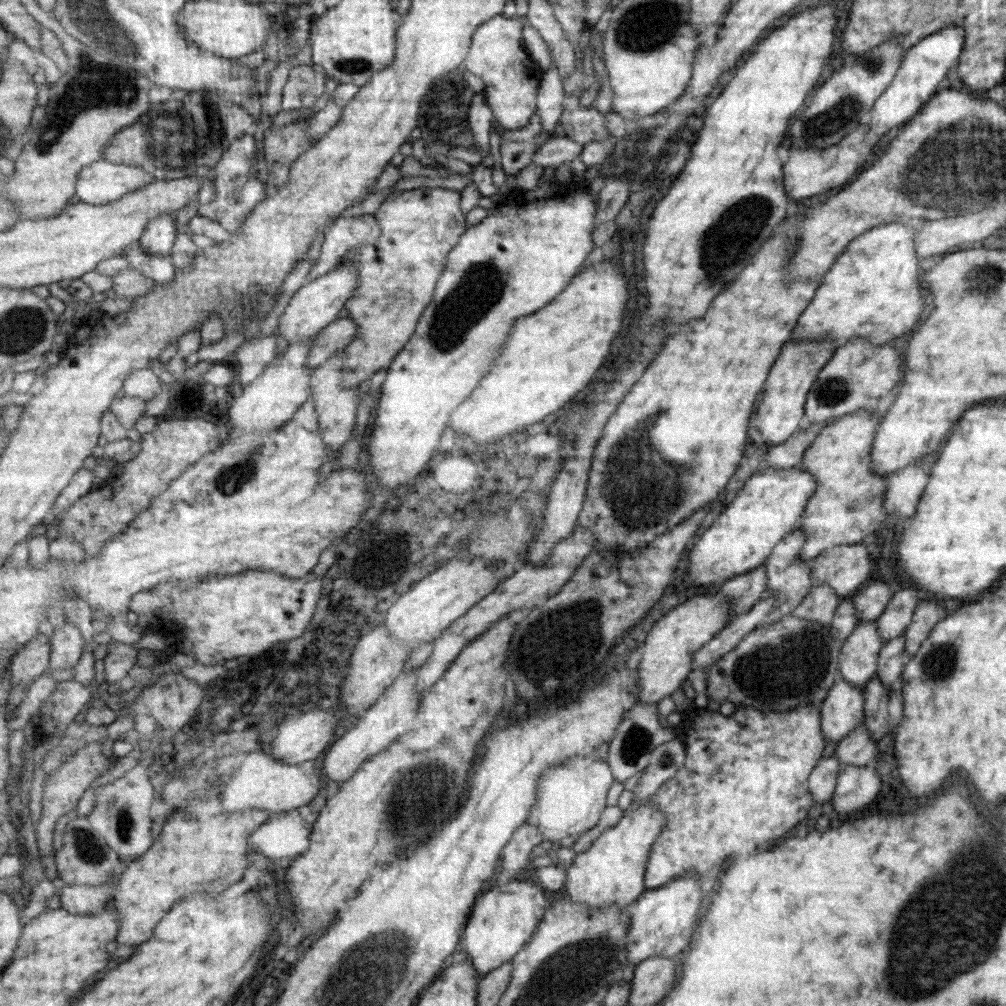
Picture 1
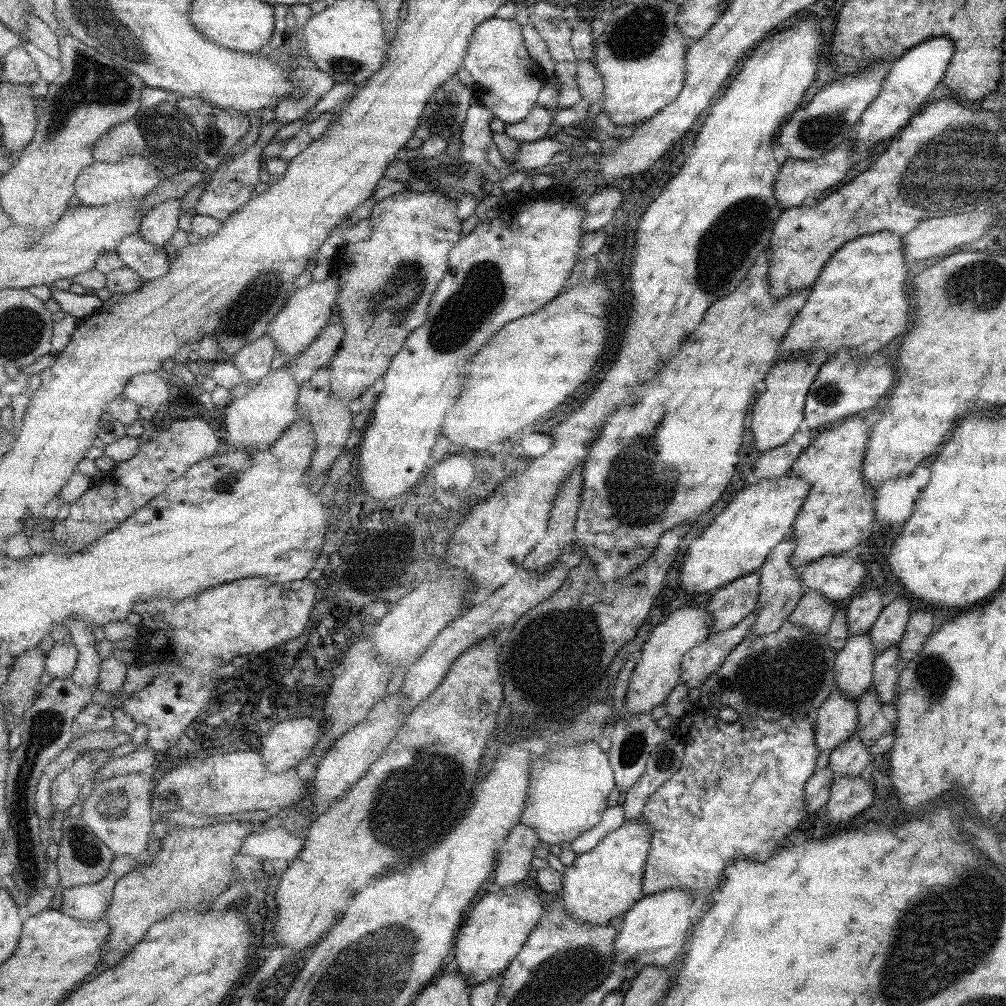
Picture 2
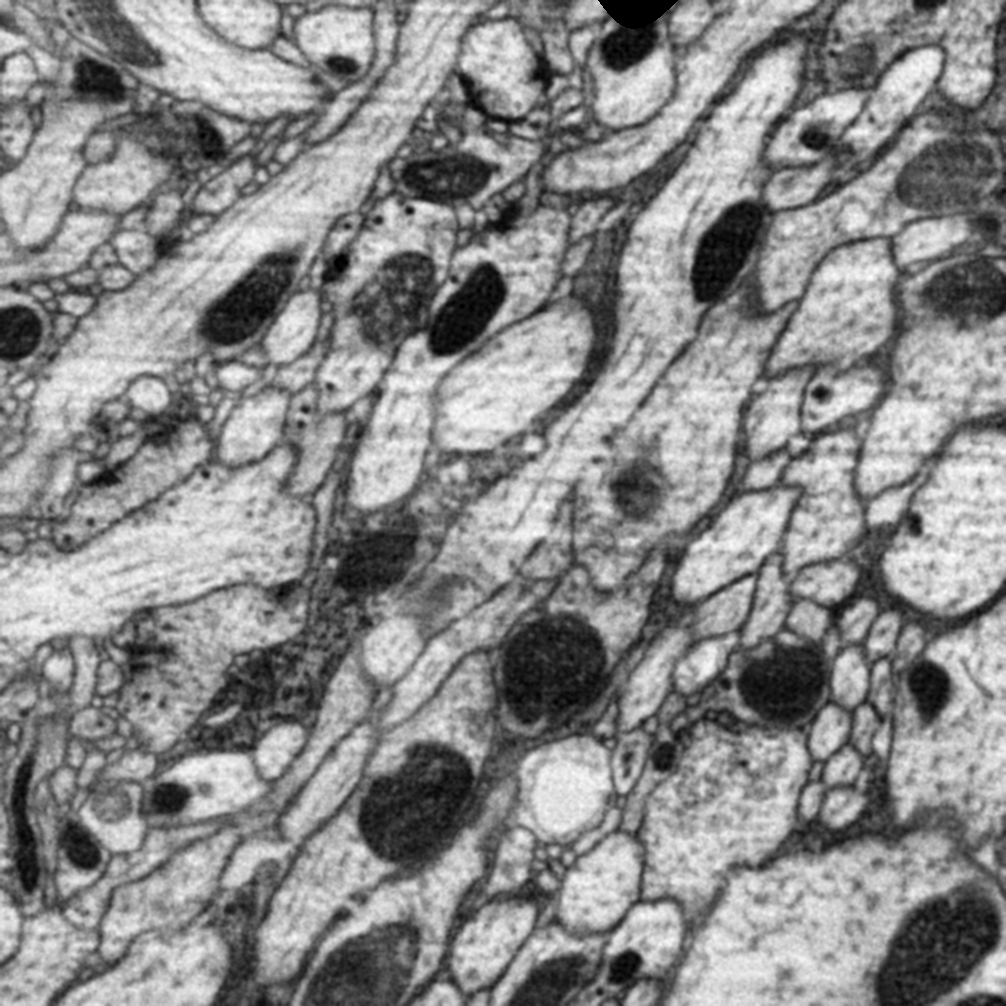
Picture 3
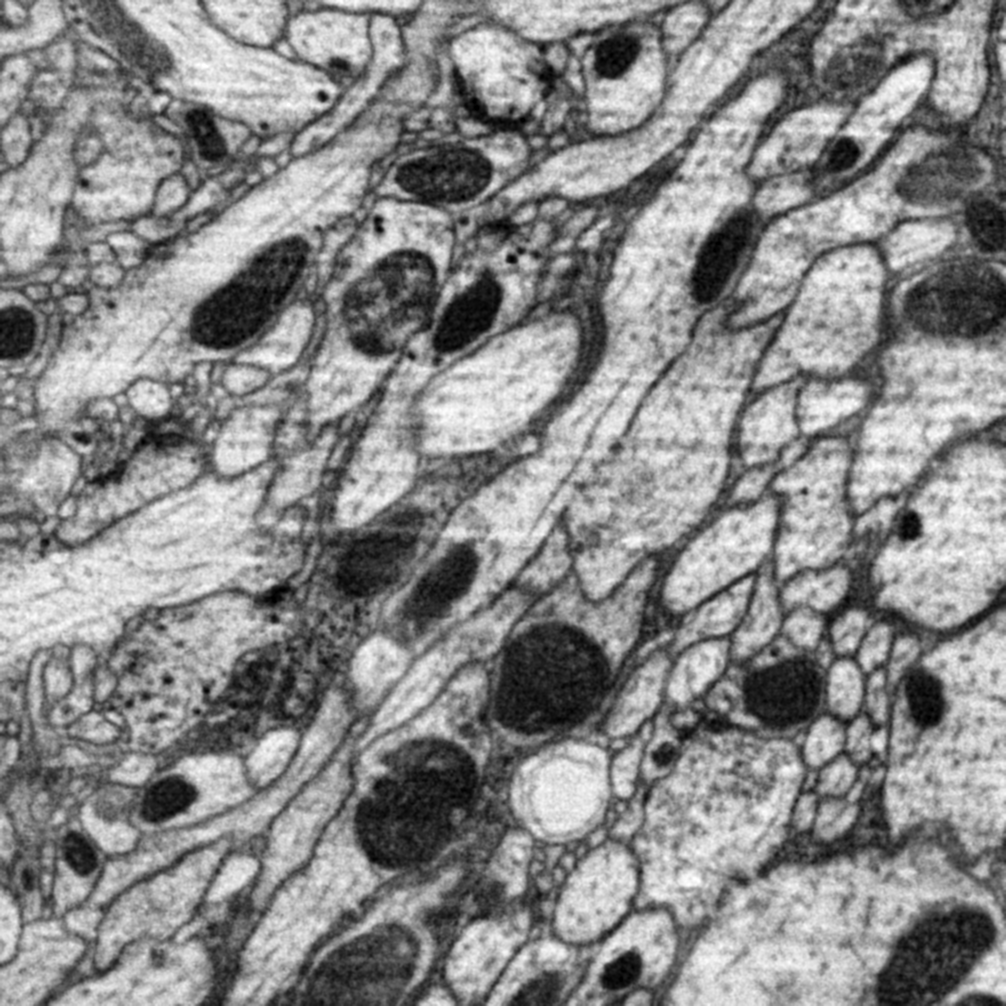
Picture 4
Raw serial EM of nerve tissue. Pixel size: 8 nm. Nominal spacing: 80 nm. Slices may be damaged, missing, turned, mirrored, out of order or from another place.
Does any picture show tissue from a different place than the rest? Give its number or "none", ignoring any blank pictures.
none

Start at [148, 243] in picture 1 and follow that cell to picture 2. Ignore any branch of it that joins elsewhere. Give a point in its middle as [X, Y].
[161, 223]

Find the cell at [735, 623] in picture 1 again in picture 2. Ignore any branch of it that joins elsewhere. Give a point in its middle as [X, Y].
[699, 663]

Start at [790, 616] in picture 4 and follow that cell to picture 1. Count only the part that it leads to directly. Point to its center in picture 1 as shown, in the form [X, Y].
[819, 606]

